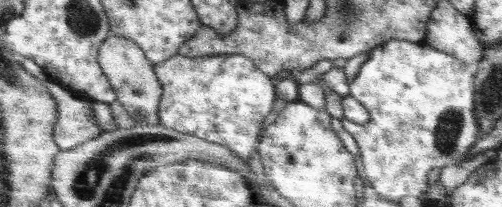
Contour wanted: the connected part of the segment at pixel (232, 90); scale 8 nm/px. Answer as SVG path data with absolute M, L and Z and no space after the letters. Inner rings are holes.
M239 54L183 56L156 65L166 93L160 104L161 125L227 147L249 162L261 135L263 119L276 100L277 85L255 62Z

